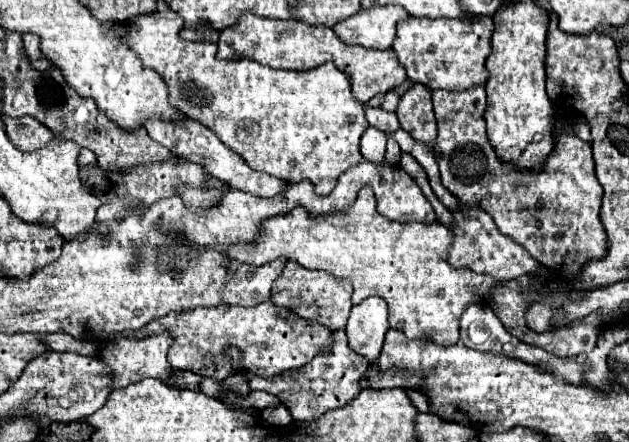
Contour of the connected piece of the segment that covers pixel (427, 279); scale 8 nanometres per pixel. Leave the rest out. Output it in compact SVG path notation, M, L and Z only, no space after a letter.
M369 186L359 190L357 200L351 204L351 210L343 214L327 214L327 216L311 216L303 208L295 208L287 214L279 214L271 220L259 224L261 234L257 234L257 242L239 244L229 250L229 256L237 262L249 266L263 266L265 262L273 262L277 258L295 260L309 270L325 270L341 280L349 280L353 284L353 304L359 304L367 296L379 296L389 306L389 326L401 330L407 338L431 340L441 346L453 346L459 342L459 318L469 304L487 304L491 286L499 282L487 274L475 274L469 268L453 268L447 262L447 252L453 242L453 232L439 224L399 224L383 218L377 212L375 194L371 194Z

